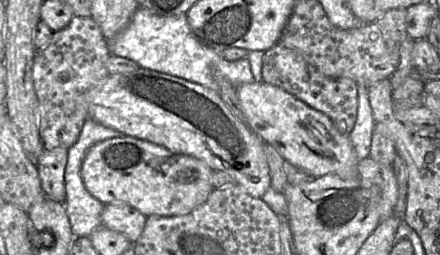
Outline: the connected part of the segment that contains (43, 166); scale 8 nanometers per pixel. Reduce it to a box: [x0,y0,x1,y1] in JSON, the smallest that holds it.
[36,147,68,203]

